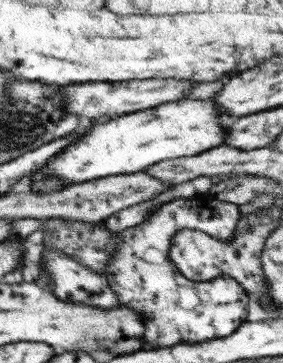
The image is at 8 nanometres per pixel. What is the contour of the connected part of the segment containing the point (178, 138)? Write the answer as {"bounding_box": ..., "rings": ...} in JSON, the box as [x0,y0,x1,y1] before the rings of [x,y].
{"bounding_box":[29,99,224,186],"rings":[[[181,99],[93,121],[74,142],[66,144],[40,168],[32,170],[29,178],[37,181],[52,177],[69,186],[101,177],[142,172],[156,161],[192,156],[213,149],[222,145],[224,138],[224,127],[219,120],[222,113],[216,109],[218,107],[212,99]]]}

